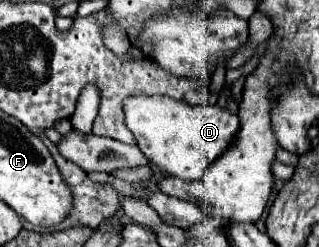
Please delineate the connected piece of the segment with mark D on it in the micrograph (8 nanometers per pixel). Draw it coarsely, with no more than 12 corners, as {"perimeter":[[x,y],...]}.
{"perimeter":[[167,95],[125,97],[125,125],[163,173],[201,179],[237,115]]}

